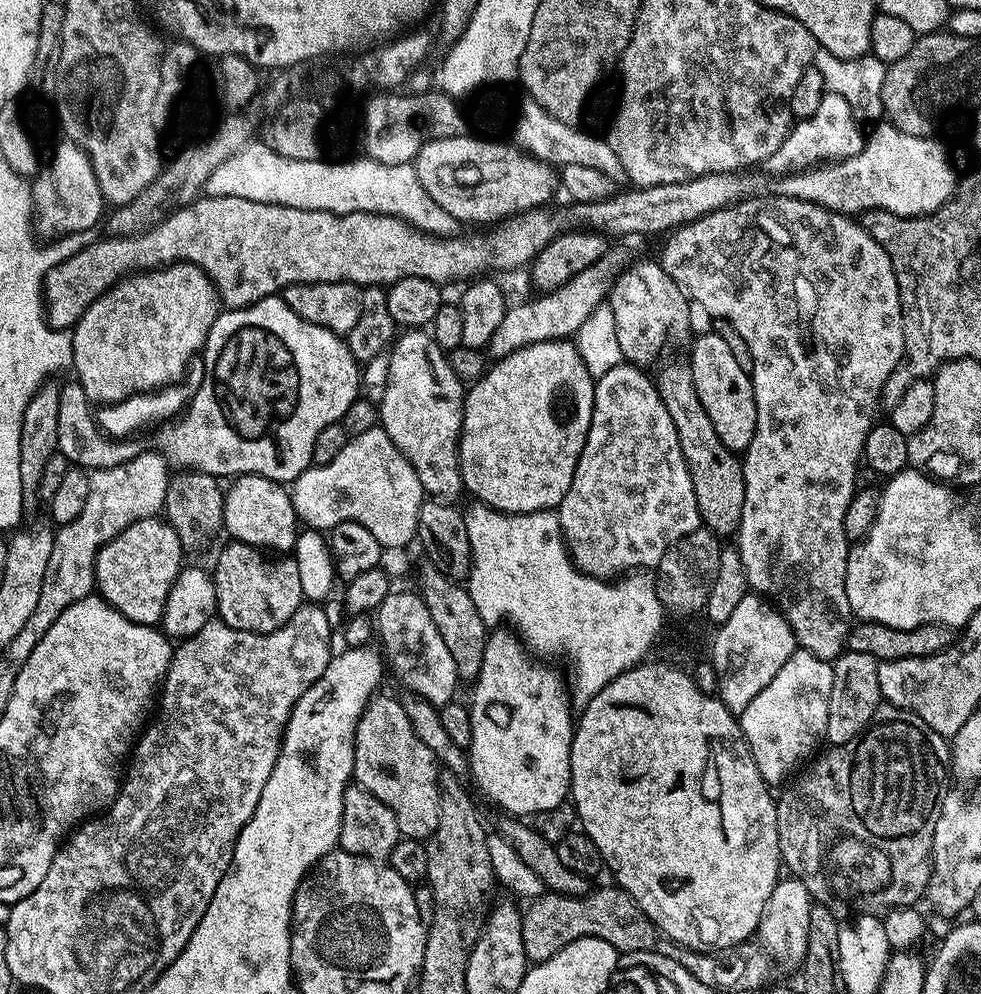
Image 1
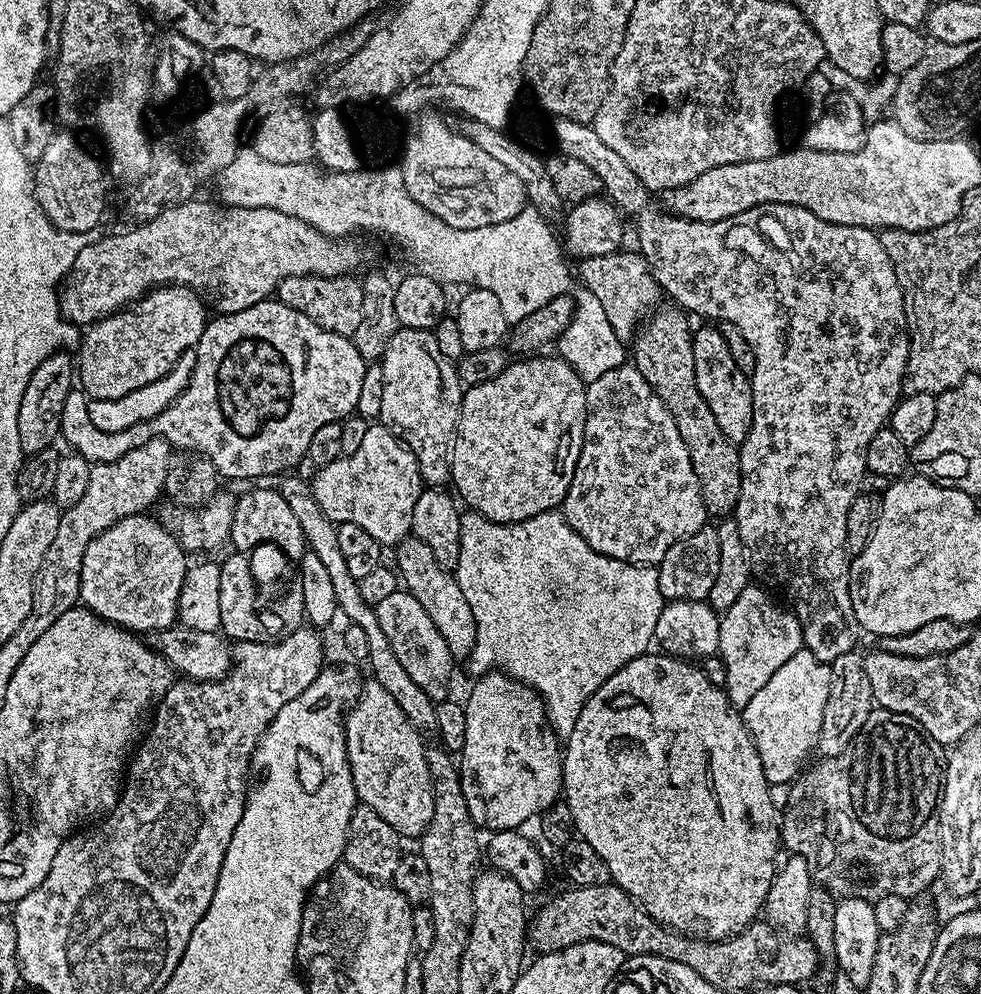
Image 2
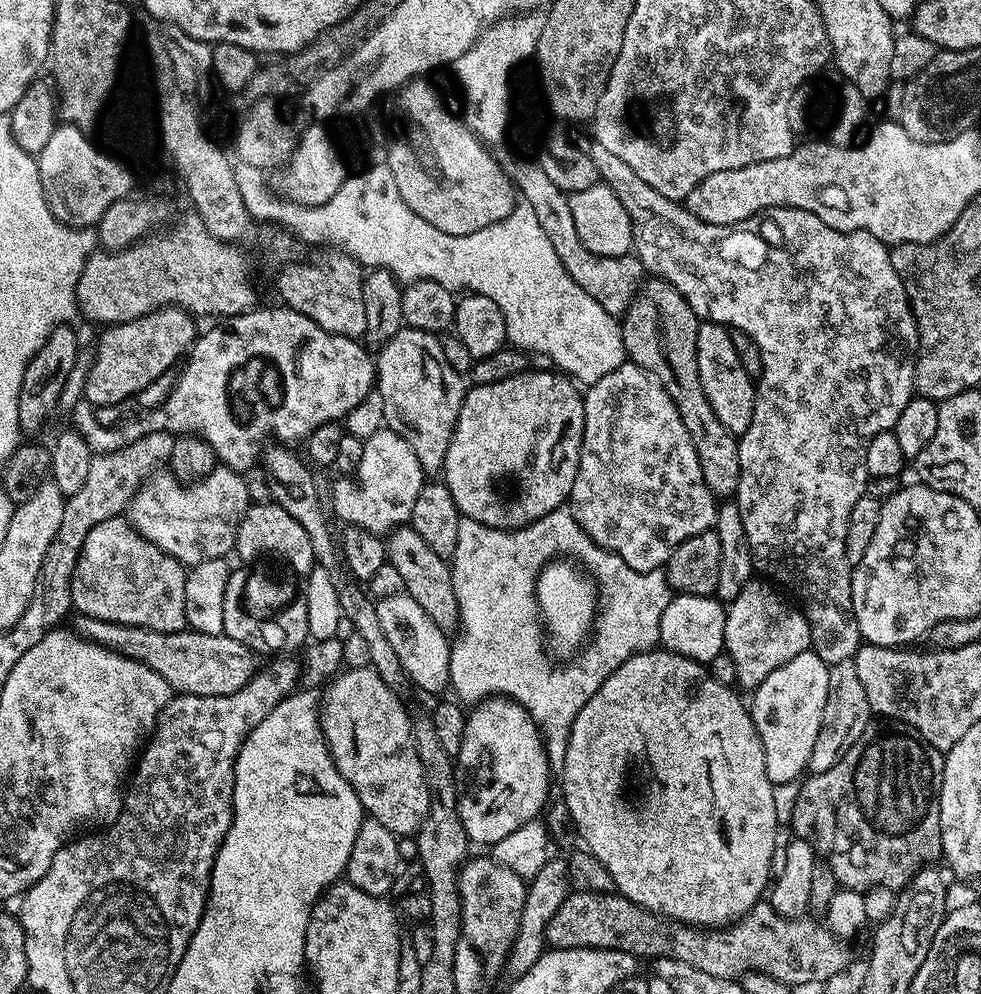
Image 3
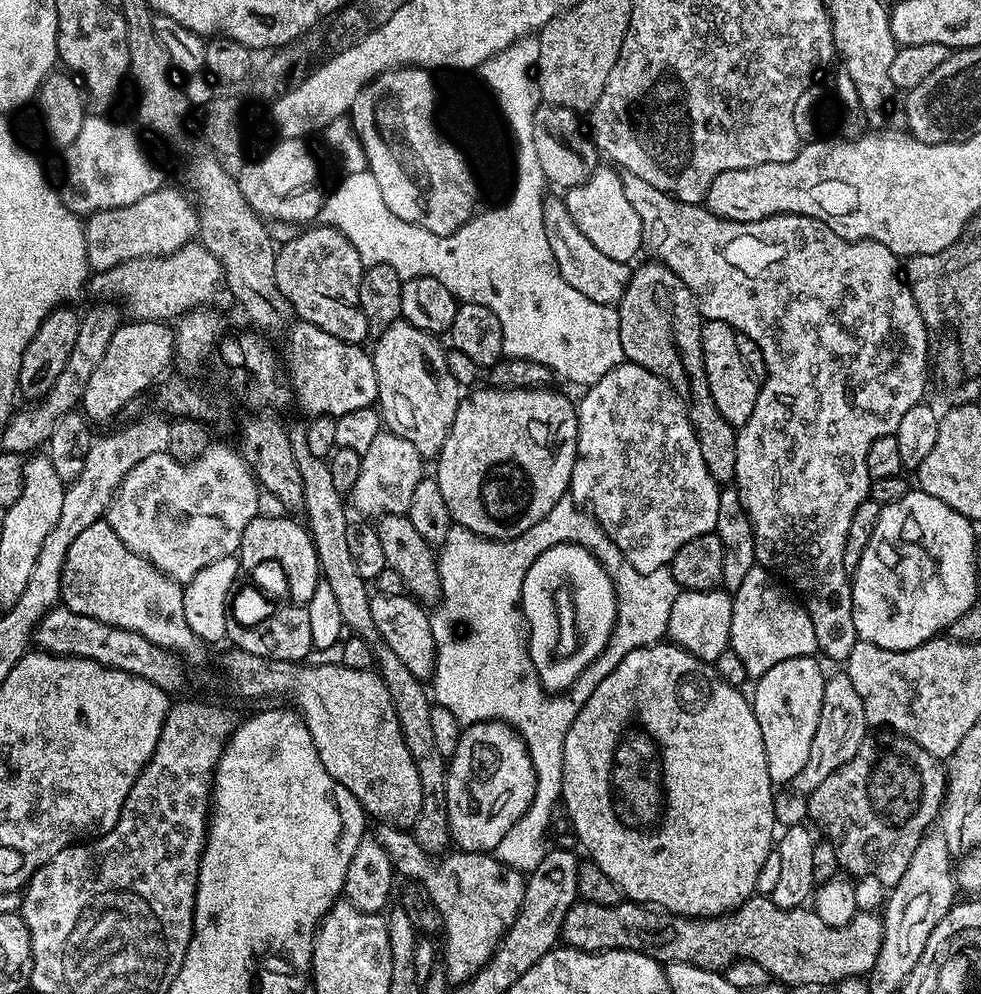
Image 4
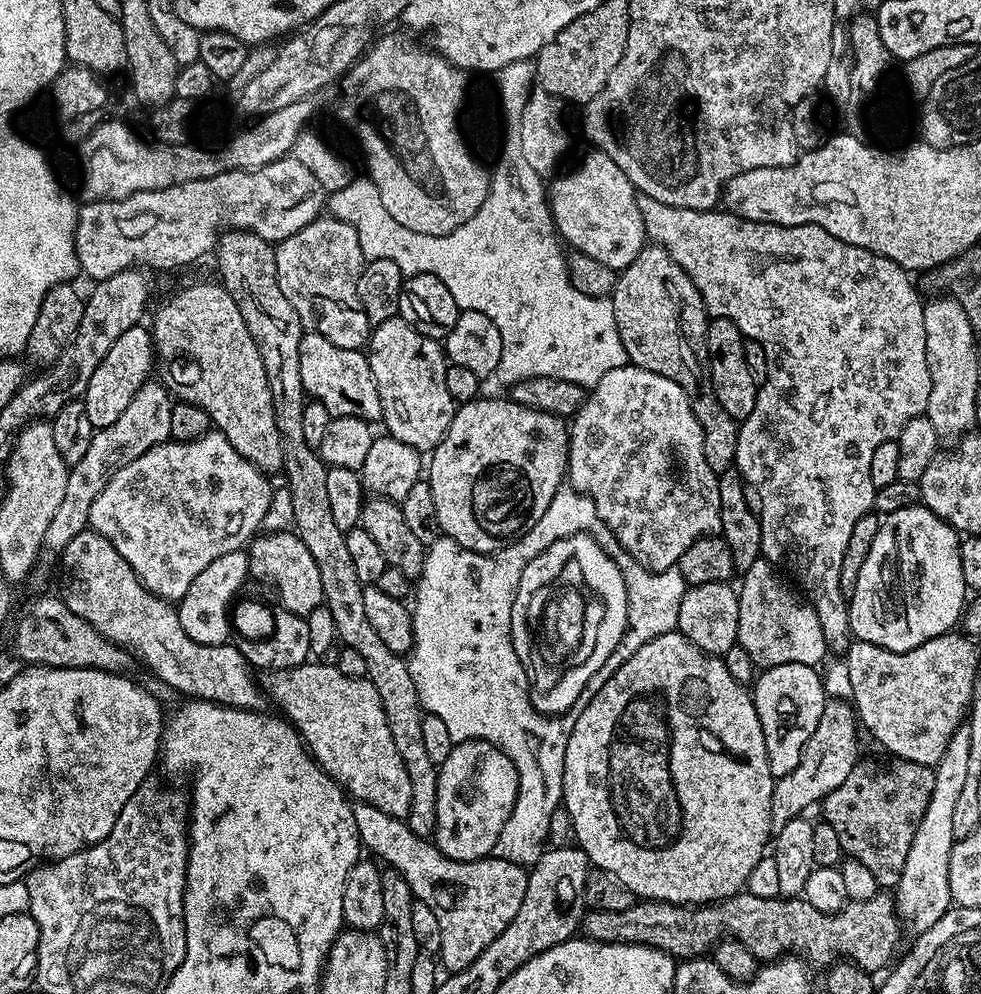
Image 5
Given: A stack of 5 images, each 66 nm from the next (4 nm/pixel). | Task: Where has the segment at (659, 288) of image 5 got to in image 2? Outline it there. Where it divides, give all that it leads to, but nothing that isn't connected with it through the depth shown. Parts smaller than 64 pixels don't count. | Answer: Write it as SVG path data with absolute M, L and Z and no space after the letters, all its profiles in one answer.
M671 306L672 308L657 307L643 321L642 327L635 333L630 344L630 356L634 359L634 367L650 382L650 386L662 398L666 410L670 410L670 418L674 418L674 426L678 426L678 434L682 434L682 442L690 450L690 462L694 466L694 474L698 474L698 482L702 490L702 502L706 506L709 517L728 518L736 511L738 494L742 486L742 474L740 473L740 449L732 444L722 434L710 406L706 406L706 398L698 391L698 378L694 378L694 346L692 345L693 325L688 325L689 317L683 308Z

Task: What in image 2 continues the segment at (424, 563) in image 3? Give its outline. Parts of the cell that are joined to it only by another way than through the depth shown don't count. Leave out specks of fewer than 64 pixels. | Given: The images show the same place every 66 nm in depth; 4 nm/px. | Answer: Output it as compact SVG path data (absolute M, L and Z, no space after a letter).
M409 534L405 540L395 545L396 564L395 571L402 581L403 587L414 598L418 598L430 614L430 622L438 626L438 634L442 634L442 642L446 642L446 650L450 650L453 661L467 661L476 645L476 623L474 614L470 614L470 602L466 602L462 594L462 586L458 586L455 575L449 569L438 566L438 558L434 558L430 546L422 542L417 536Z

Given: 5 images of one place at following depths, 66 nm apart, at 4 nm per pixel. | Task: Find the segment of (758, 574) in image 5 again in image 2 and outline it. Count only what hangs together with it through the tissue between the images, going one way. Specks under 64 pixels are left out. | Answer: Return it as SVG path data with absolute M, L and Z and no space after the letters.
M752 582L738 594L734 606L720 616L718 654L722 662L726 662L726 682L722 687L733 706L741 710L758 690L762 690L762 686L766 686L766 682L770 682L770 678L774 678L778 666L786 666L786 661L804 648L798 618L787 607L779 608L775 599L777 597L767 587Z

